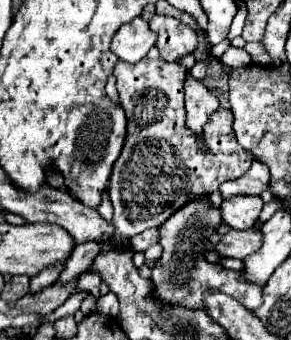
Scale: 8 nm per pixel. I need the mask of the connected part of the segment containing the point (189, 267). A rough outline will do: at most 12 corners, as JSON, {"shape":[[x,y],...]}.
{"shape":[[192,199],[160,225],[156,299],[204,309],[222,291],[246,309],[262,287],[206,261],[220,209]]}

